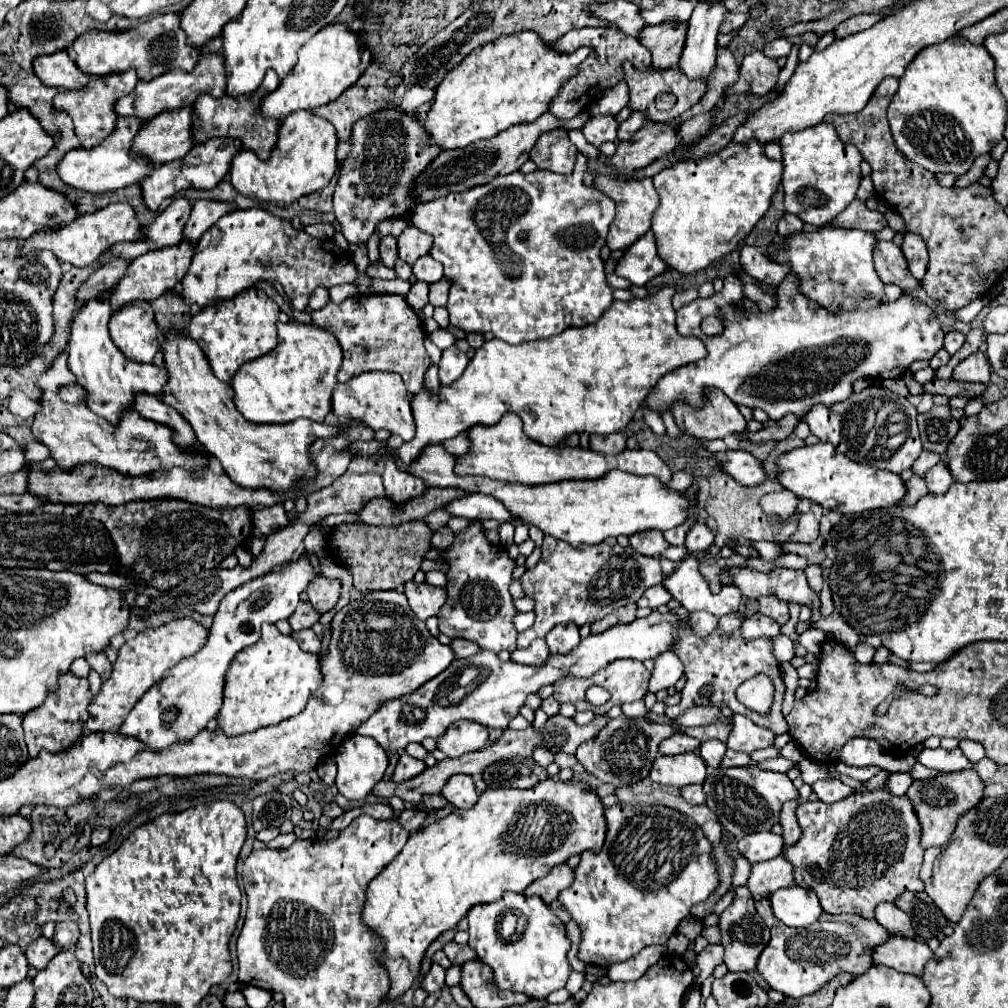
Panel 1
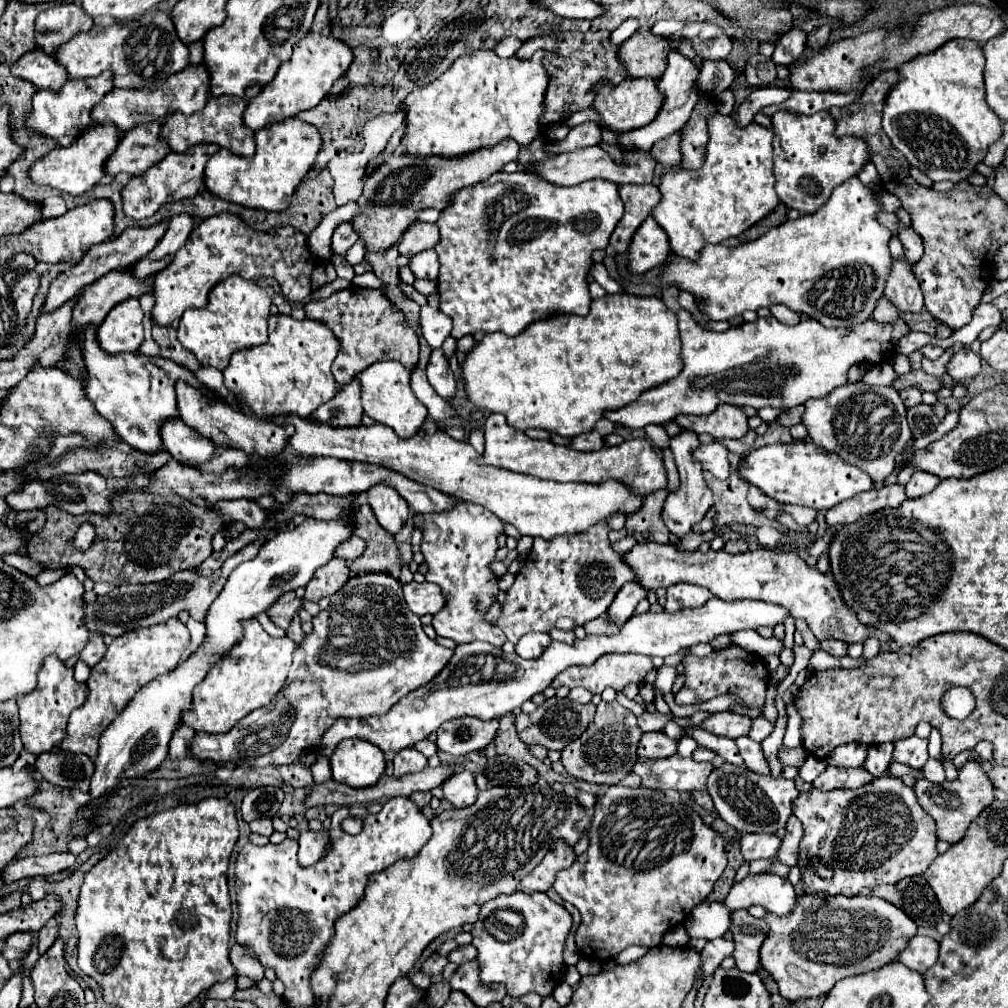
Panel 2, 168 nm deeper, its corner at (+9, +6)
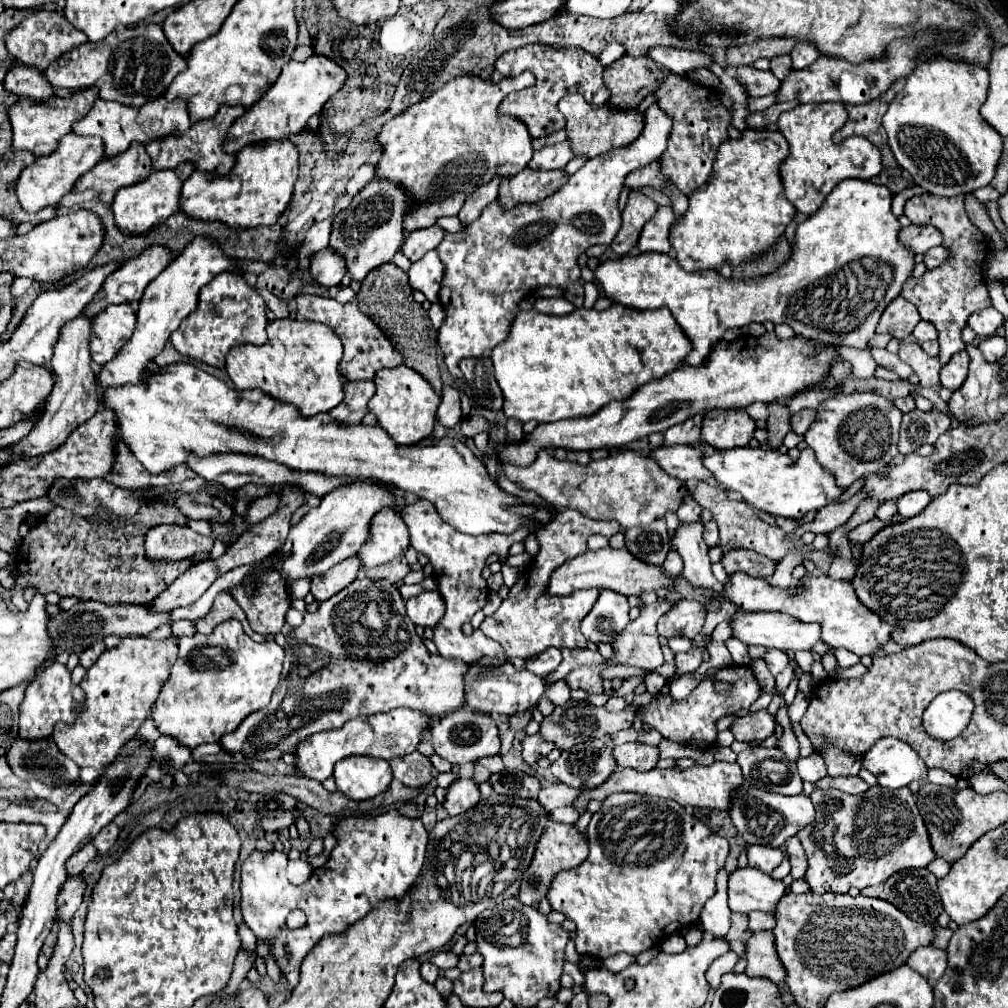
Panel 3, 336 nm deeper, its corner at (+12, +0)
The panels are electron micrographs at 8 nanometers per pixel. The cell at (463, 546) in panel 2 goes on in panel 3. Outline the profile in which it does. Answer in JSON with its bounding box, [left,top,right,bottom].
[401,499,529,663]

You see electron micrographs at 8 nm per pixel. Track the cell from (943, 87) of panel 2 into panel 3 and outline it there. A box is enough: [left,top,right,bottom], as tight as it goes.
[883,57,1003,195]

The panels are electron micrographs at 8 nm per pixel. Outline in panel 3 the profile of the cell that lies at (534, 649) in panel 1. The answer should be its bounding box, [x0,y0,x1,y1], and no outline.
[525,647,561,675]

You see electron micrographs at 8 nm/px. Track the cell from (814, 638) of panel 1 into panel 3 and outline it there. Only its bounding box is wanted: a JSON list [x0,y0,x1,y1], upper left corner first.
[657,599,705,639]

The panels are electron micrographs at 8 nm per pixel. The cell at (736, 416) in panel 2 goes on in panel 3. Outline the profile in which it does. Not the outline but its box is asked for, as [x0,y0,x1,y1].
[701,411,755,449]

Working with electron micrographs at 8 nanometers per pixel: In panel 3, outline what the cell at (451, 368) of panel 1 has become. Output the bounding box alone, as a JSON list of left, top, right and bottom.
[437,383,461,427]

